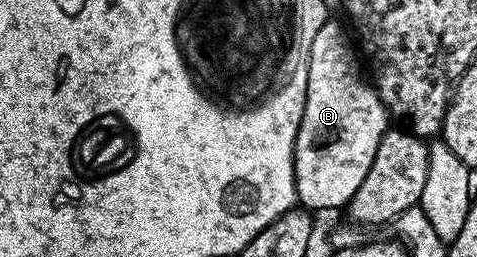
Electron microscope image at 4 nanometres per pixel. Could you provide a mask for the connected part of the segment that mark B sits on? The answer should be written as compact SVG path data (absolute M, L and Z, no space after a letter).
M328 21L321 25L321 29L317 29L317 37L313 37L311 46L305 51L307 96L295 134L295 198L312 212L331 211L334 207L346 208L353 193L361 189L361 181L365 181L365 173L369 173L369 165L373 165L373 157L377 157L377 145L389 130L389 112L379 100L374 86L365 78L364 72L363 75L359 72L359 63L355 60L357 51L352 47L347 44L347 35L342 25Z

